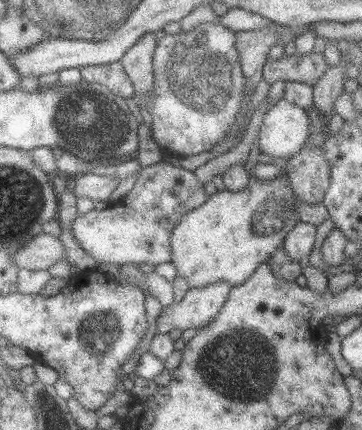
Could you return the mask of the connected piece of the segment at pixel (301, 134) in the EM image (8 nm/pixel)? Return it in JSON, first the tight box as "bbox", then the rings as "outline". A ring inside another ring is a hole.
{"bbox":[258,98,309,157],"outline":[[[281,98],[264,115],[258,134],[259,151],[268,157],[294,156],[309,133],[306,110]]]}

